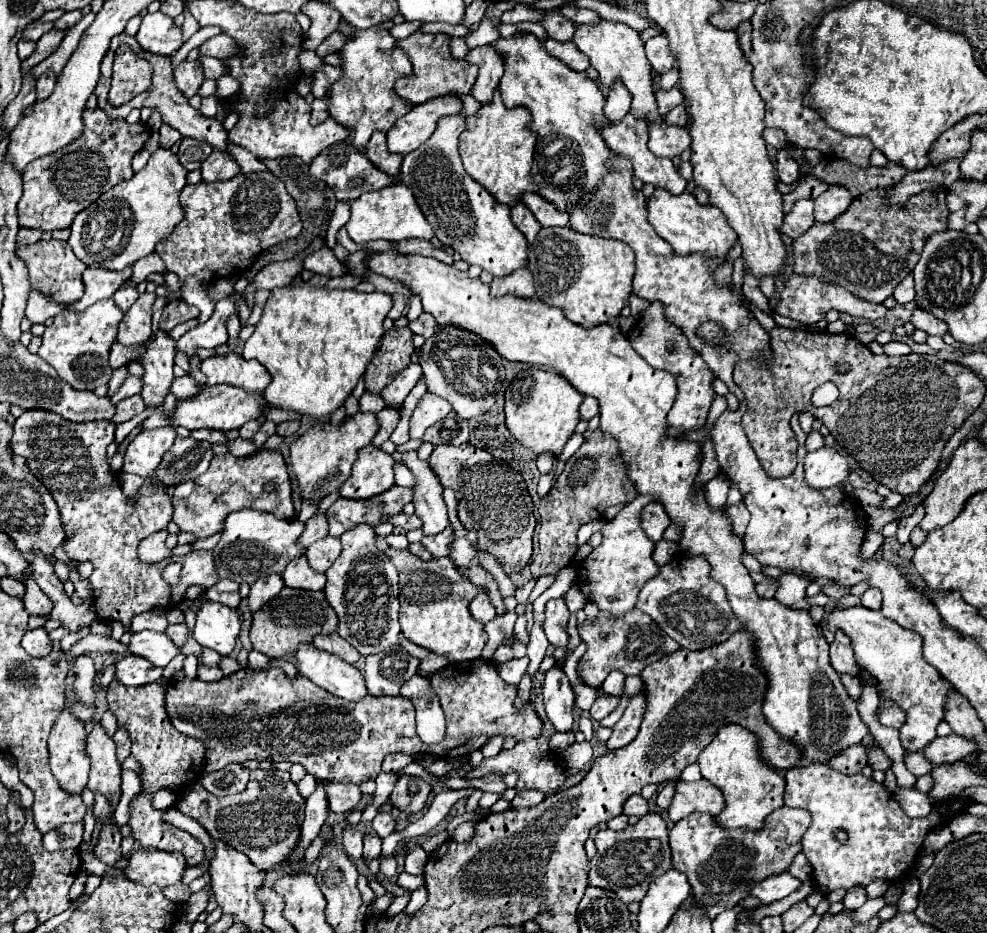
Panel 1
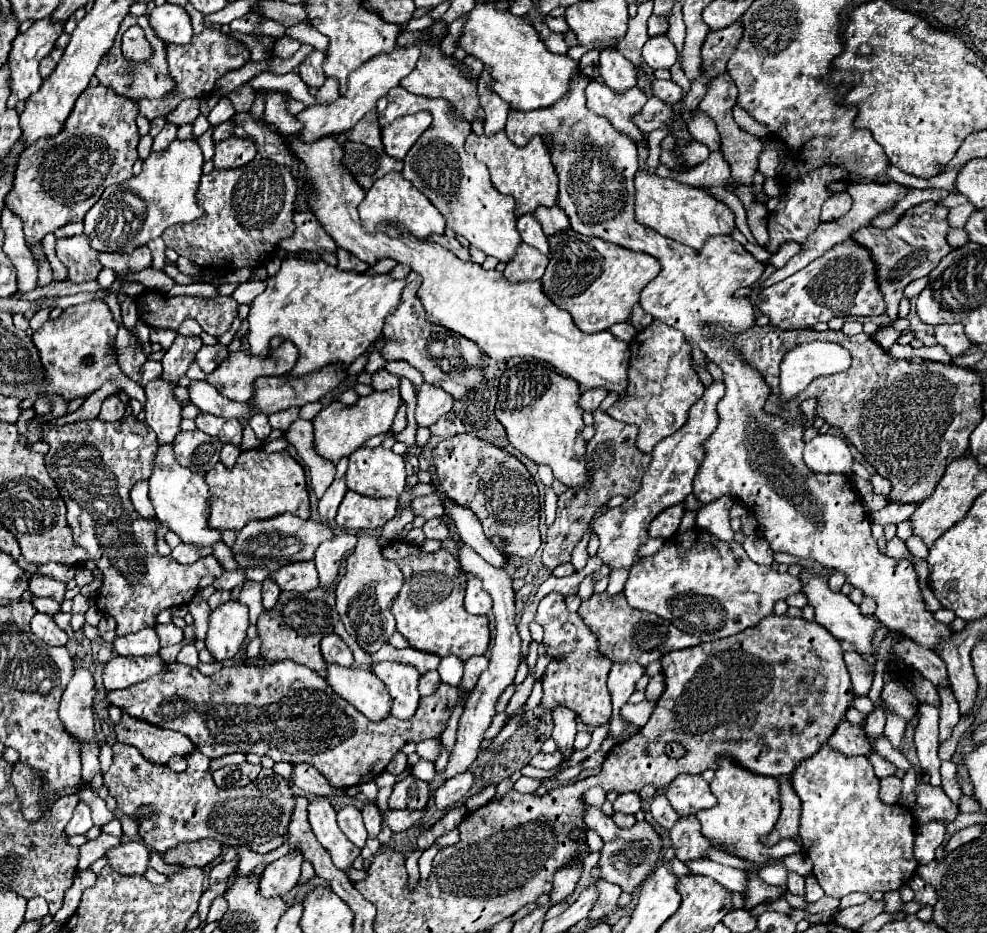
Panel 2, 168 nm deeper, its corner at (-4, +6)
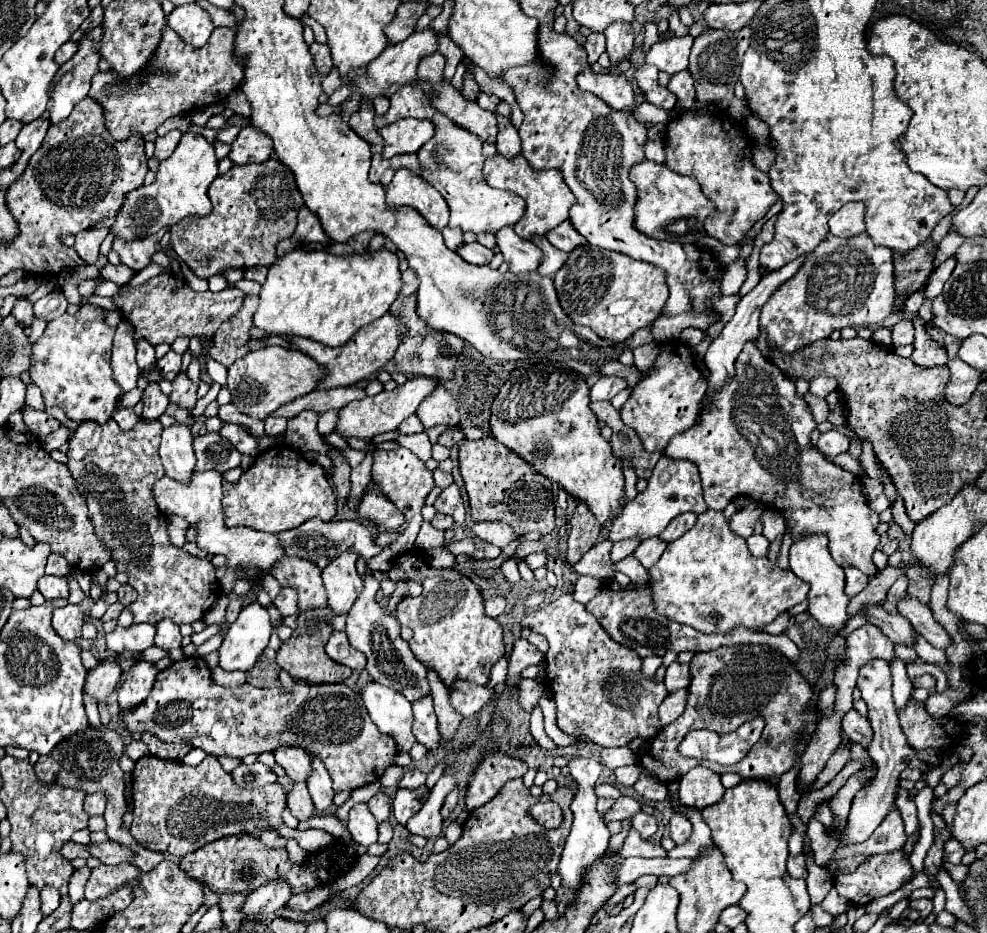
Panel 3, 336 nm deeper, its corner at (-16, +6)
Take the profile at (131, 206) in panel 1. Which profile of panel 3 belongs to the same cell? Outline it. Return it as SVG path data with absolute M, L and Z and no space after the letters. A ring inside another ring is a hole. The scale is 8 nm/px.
M186 132L180 138L174 154L160 162L156 180L150 186L140 186L124 196L124 202L116 214L116 222L110 232L122 240L148 238L160 228L172 228L186 216L208 216L212 204L208 200L208 186L218 176L218 160L214 156L214 146L198 132Z

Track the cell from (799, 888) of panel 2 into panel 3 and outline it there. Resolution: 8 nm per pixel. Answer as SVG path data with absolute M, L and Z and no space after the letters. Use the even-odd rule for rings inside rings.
M790 856L788 858L788 872L792 878L802 878L806 880L808 876L808 870L806 870L806 864L804 864L804 856Z

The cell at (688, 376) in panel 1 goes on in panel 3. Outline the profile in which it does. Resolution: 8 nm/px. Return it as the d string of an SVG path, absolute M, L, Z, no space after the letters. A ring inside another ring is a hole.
M664 342L648 376L632 390L628 402L622 406L622 420L638 432L648 452L664 452L672 436L690 430L698 422L706 388L708 382L696 368L692 352L680 342Z

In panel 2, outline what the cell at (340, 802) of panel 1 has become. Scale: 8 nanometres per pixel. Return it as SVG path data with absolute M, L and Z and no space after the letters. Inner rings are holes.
M308 764L292 766L292 782L294 782L294 786L302 788L306 794L314 794L314 796L344 794L344 788L332 788L330 782L316 768L312 768Z

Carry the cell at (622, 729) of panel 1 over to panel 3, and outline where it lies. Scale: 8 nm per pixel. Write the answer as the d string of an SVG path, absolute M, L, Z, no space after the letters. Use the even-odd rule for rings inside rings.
M674 662L668 666L666 676L664 676L664 686L668 692L676 692L680 688L686 688L688 682L690 682L690 672L688 672L686 664Z

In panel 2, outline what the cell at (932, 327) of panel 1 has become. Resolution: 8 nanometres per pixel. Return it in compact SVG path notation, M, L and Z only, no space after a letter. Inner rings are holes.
M950 324L950 326L936 326L936 340L940 346L946 348L946 352L956 358L960 354L966 354L970 348L970 340L964 334L964 326L960 324Z

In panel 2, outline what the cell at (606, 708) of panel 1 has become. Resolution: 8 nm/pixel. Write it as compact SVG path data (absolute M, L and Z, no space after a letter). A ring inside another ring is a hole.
M548 594L540 600L534 620L544 630L542 642L546 644L546 654L558 660L546 666L546 672L542 678L542 688L544 688L542 706L552 712L556 706L564 704L564 708L574 710L576 718L580 718L584 724L594 728L610 722L612 702L610 702L606 678L608 678L612 662L604 658L604 654L600 654L598 640L590 632L590 628L584 624L580 614L568 612L562 594Z

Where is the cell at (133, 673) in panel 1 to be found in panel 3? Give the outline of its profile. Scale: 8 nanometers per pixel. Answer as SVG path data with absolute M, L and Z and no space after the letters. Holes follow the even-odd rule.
M136 662L118 690L118 702L122 708L132 708L140 704L152 690L152 684L158 676L158 668L154 662Z

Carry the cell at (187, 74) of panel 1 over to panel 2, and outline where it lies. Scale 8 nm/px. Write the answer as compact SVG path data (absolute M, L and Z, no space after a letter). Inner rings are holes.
M206 28L202 34L194 36L190 44L184 44L184 46L166 44L166 60L168 60L168 72L176 88L163 99L144 98L138 102L138 112L150 122L158 116L168 115L186 98L208 96L214 90L214 84L218 78L222 78L230 70L242 68L250 60L250 52L242 42L222 34L218 28Z

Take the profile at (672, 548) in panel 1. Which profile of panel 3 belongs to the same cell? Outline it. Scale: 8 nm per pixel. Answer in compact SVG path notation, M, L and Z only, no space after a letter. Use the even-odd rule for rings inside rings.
M650 538L640 542L640 546L634 550L634 556L642 562L644 568L650 568L652 564L658 562L660 554L666 550L666 542L660 538Z

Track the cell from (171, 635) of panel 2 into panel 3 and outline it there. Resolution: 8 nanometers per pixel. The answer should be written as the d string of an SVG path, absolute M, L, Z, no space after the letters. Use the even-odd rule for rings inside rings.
M162 620L156 624L156 646L164 648L164 650L172 650L172 648L182 646L180 628L172 620Z

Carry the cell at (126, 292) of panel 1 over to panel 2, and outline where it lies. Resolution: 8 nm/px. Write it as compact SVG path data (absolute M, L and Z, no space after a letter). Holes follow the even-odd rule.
M126 298L120 308L122 308L122 324L124 324L124 328L126 328L132 336L136 336L134 328L136 328L136 324L138 324L138 312L136 312L134 298Z

